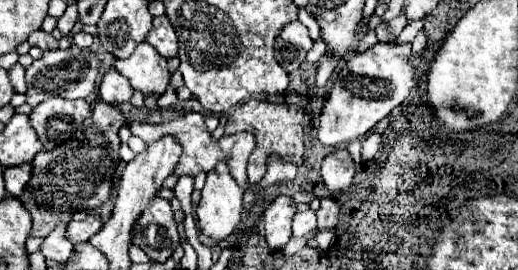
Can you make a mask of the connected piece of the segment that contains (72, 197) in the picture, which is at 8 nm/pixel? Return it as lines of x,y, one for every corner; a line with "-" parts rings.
104,103
92,105
92,115
84,121
70,141
52,151
40,151
34,159
34,175
22,195
24,207
32,215
32,237
46,237
60,223
68,223
78,211
98,209
112,193
114,171
120,163
118,129
124,125
124,115

